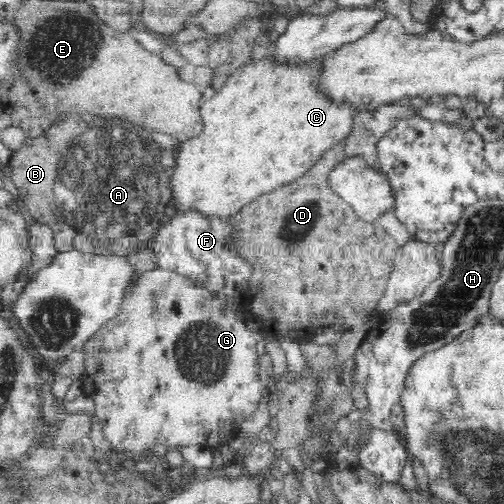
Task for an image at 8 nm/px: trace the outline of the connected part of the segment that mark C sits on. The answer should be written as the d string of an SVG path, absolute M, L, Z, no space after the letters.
M262 58L238 68L214 96L200 106L204 130L200 136L181 142L176 152L172 175L173 211L198 210L207 216L236 214L242 206L254 200L258 194L266 194L294 178L301 178L310 167L322 158L322 154L343 143L354 124L358 110L348 101L334 101L322 90L324 60L278 61Z

